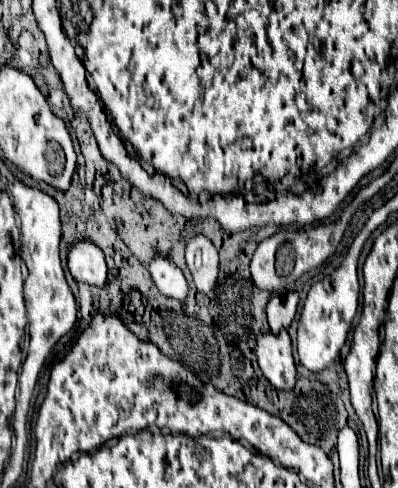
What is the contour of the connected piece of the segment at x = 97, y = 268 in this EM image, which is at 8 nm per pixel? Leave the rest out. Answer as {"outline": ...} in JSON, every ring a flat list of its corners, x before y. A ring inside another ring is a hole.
{"outline":[[90,239,74,241,68,249,68,271,80,283,104,287,106,285,106,261,100,247]]}

